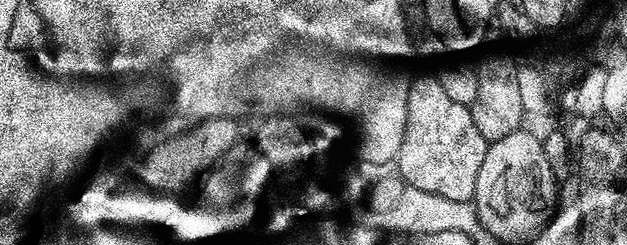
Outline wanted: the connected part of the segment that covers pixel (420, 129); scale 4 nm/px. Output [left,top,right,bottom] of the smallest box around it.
[394,75,489,203]

